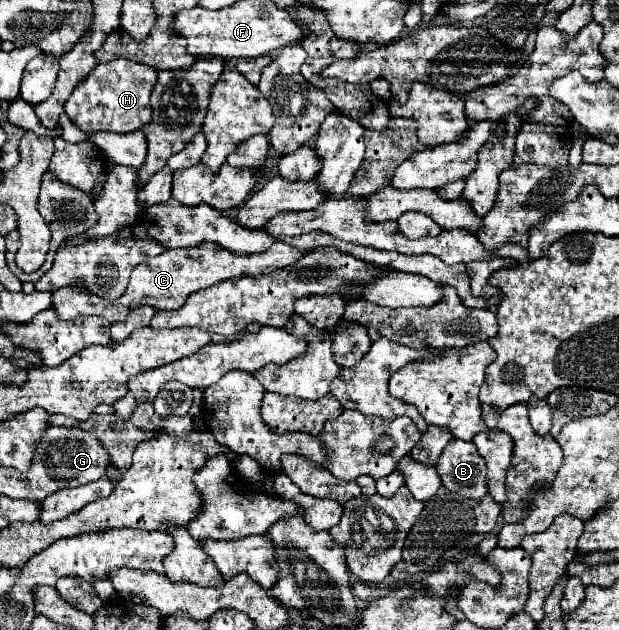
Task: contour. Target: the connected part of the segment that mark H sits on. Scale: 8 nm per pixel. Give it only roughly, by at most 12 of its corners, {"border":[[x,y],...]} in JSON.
{"border":[[96,64],[64,104],[86,134],[150,122],[156,70]]}

